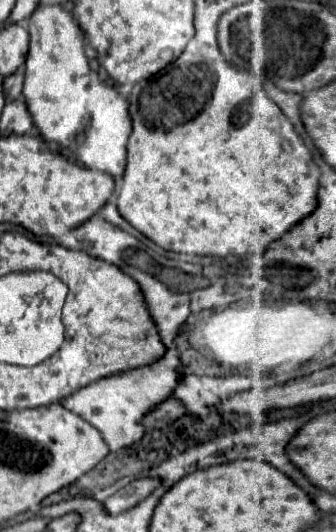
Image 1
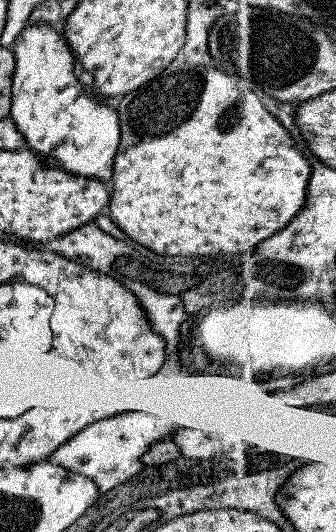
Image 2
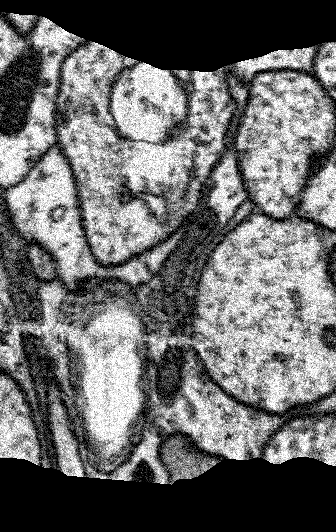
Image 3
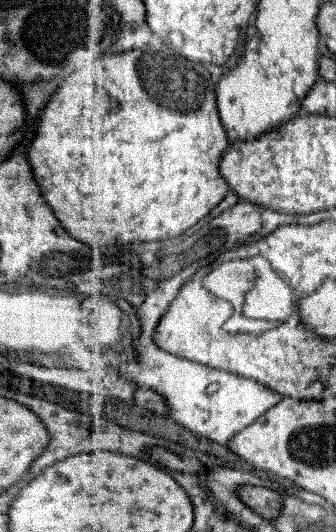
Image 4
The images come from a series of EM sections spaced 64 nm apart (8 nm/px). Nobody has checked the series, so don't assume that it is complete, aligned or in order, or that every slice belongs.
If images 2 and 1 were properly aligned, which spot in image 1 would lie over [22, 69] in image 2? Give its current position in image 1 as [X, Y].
[37, 43]

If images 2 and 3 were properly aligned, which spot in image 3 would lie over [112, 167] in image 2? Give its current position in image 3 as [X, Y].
[301, 218]

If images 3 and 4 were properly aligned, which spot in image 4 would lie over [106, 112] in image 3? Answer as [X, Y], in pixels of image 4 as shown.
[318, 347]

